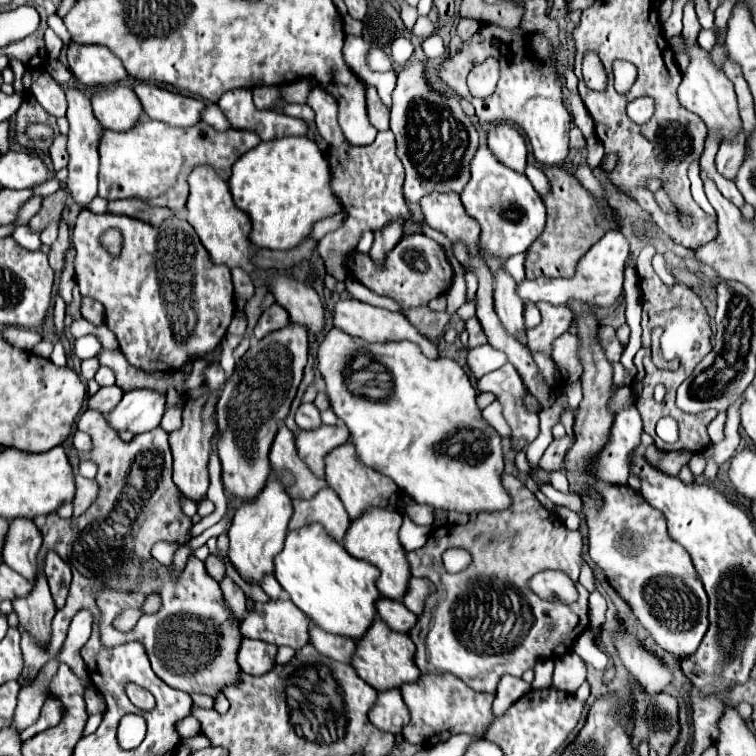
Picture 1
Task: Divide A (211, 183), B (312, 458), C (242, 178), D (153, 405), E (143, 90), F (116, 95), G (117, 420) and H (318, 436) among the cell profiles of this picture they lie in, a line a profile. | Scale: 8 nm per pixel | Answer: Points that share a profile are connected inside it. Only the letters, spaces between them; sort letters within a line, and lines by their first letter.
A
B H
C
D G
E
F

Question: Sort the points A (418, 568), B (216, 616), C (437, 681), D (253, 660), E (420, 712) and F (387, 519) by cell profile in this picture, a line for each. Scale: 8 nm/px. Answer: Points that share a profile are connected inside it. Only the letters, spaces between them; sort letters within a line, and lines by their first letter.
A
B
C E
D
F

